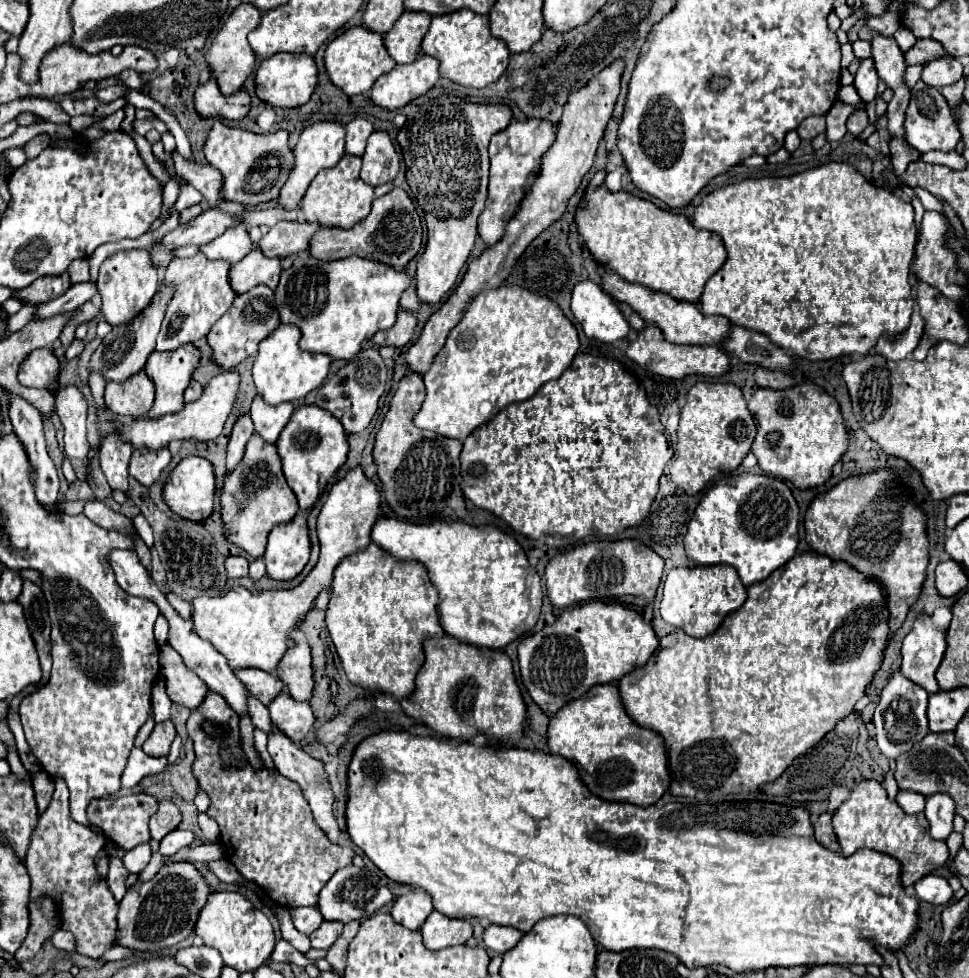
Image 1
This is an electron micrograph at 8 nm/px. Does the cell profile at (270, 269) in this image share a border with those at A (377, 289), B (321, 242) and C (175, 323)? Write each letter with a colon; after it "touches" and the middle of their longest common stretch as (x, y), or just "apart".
A: touches (278, 281)
B: apart
C: touches (229, 282)

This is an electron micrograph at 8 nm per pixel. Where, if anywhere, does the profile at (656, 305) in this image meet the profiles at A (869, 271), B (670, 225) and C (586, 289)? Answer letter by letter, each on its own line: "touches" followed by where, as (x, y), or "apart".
A: touches (714, 314)
B: touches (645, 285)
C: touches (607, 294)

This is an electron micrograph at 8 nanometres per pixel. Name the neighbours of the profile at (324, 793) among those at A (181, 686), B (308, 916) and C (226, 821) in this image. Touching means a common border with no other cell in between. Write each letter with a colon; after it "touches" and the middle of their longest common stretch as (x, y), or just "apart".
A: apart
B: apart
C: touches (308, 806)

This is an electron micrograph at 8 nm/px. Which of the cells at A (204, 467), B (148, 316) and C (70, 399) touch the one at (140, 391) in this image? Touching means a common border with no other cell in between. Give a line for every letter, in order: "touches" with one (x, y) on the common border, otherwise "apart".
A: apart
B: touches (125, 379)
C: apart

